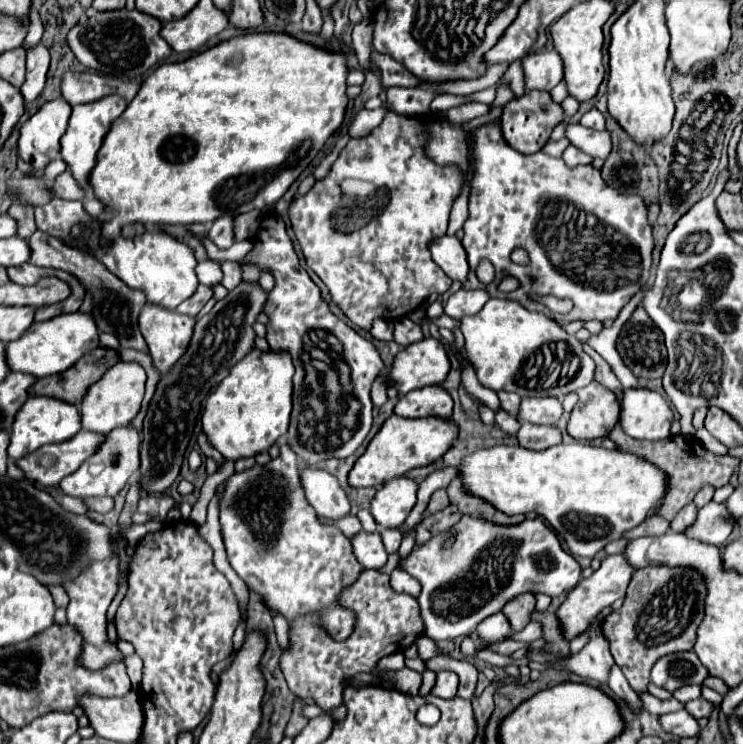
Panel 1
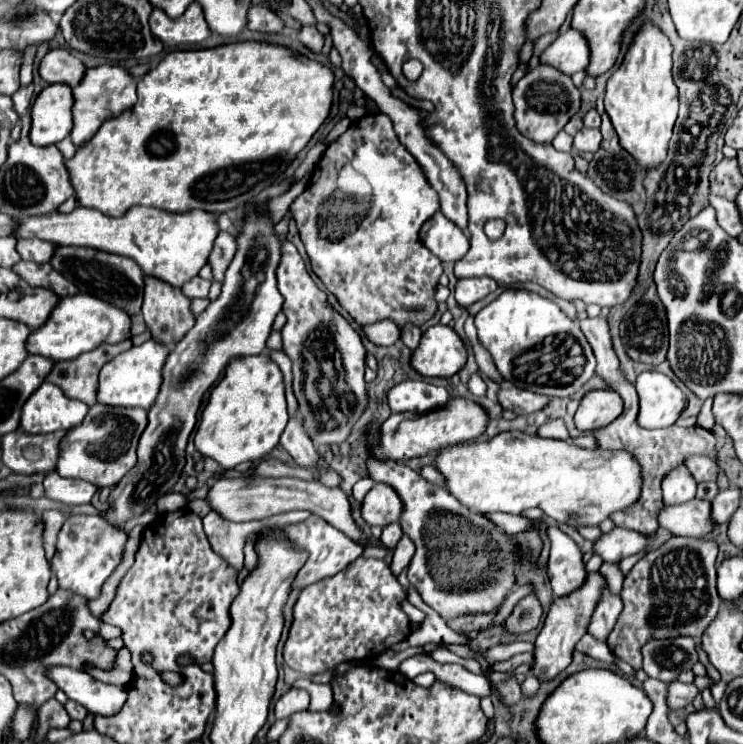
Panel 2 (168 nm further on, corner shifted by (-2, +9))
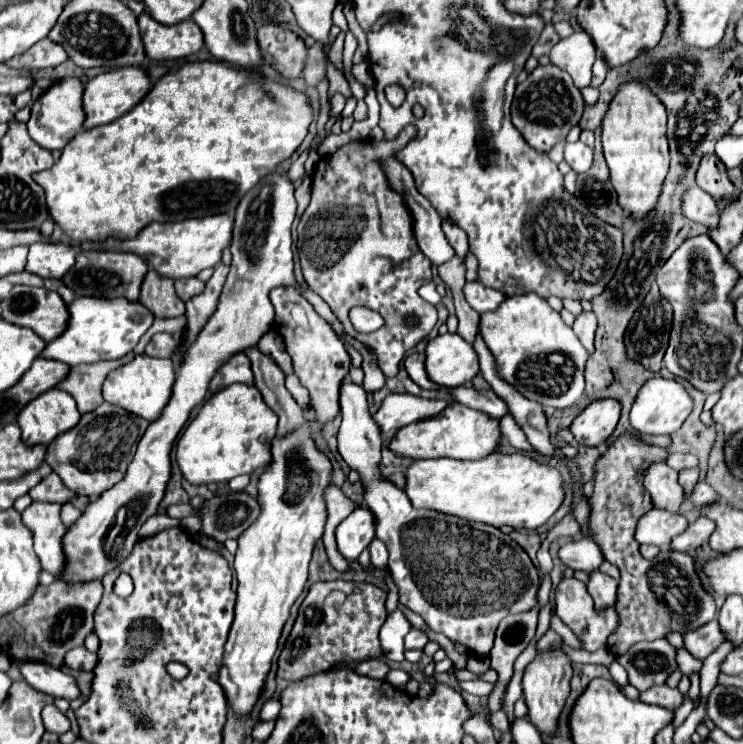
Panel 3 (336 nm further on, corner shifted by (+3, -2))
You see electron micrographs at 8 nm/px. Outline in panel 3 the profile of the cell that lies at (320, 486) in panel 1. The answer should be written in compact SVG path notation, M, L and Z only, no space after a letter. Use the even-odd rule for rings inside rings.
M257 346L245 350L247 358L251 360L251 368L255 374L255 386L259 388L265 404L279 416L279 436L293 432L297 426L303 424L303 408L295 402L291 392L285 388L285 374L283 370L265 356Z

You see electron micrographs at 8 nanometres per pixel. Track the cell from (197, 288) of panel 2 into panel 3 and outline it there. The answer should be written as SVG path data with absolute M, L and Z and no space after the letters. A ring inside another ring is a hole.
M193 276L193 278L177 278L175 280L175 290L177 290L177 296L181 300L187 300L189 296L199 294L203 290L203 286L205 284L197 276Z

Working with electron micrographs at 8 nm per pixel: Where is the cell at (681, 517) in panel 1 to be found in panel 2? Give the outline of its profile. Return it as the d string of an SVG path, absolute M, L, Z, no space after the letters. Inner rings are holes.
M686 467L674 469L662 481L662 491L666 505L682 505L696 497L696 481L690 477L690 471Z

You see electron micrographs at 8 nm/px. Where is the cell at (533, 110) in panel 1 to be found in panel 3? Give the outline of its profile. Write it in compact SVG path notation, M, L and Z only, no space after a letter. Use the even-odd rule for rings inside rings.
M547 64L537 66L525 82L517 84L511 116L515 128L523 134L529 146L533 146L539 152L549 152L559 140L565 140L567 132L581 120L583 108L583 96L579 88L575 88L569 74L555 64Z

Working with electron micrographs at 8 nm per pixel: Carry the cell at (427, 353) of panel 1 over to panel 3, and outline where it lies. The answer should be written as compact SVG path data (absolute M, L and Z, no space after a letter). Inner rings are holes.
M443 334L427 344L427 374L441 386L461 386L479 372L477 352L459 334Z

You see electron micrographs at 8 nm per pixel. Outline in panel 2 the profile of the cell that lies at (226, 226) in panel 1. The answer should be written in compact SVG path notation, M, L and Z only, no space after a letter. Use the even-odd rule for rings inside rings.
M220 231L216 241L214 241L212 253L208 257L208 265L212 267L214 281L222 281L224 279L224 273L226 273L232 257L234 257L234 253L236 253L234 237L228 231Z

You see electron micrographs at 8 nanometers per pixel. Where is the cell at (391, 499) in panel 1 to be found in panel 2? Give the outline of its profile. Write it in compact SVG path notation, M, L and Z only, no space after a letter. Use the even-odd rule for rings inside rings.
M376 483L362 503L362 517L368 525L386 527L402 517L402 499L398 493L384 483Z

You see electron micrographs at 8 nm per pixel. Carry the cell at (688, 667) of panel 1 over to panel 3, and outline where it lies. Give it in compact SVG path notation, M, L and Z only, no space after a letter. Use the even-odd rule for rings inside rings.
M665 638L635 644L623 656L617 656L617 662L627 670L629 684L639 692L651 688L653 682L663 684L669 672L677 668L675 648Z

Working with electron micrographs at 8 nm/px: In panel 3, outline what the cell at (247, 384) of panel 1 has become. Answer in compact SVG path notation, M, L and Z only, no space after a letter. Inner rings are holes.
M233 384L225 390L211 396L197 412L197 416L191 420L191 424L181 432L175 446L175 460L179 464L179 470L183 478L189 484L201 486L211 482L229 482L231 478L239 474L251 474L255 468L263 468L271 462L271 448L269 442L277 432L277 416L275 412L263 402L261 392L257 392L255 386L247 384Z

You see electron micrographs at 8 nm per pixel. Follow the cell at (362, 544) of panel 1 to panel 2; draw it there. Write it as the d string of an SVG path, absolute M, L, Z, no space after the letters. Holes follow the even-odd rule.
M222 477L216 481L208 493L208 501L214 511L218 511L222 517L230 521L252 521L252 519L266 519L284 511L292 509L308 509L314 515L328 521L332 527L342 531L346 537L350 537L360 547L368 549L372 537L364 533L364 529L354 521L352 517L352 505L342 489L330 489L324 487L318 481L304 481L298 477L282 477L282 479L242 479L242 477Z

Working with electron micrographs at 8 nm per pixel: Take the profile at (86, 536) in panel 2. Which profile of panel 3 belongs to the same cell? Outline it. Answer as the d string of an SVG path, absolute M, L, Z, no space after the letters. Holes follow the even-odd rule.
M33 502L21 512L23 524L33 532L35 554L39 556L43 570L53 574L55 578L61 574L61 566L65 560L61 548L61 536L65 534L65 526L59 518L59 510L61 504Z

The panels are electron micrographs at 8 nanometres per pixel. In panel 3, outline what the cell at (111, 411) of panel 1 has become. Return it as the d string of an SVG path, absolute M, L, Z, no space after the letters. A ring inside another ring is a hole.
M139 354L129 364L113 370L107 376L107 380L103 384L103 398L111 404L125 408L127 412L133 412L133 414L153 422L161 416L163 408L167 406L167 402L171 398L173 382L175 382L175 370L173 370L173 362L169 358L153 358L147 354Z

